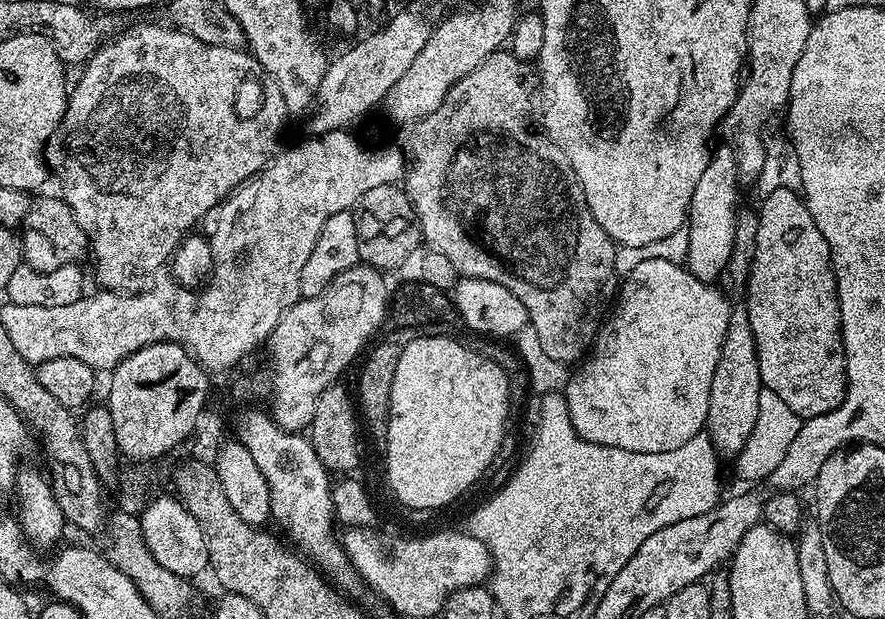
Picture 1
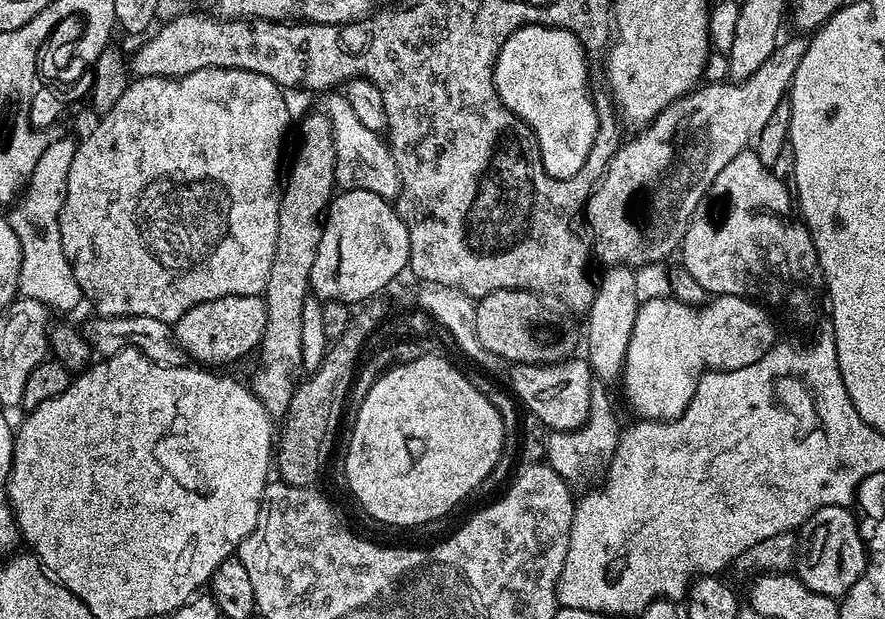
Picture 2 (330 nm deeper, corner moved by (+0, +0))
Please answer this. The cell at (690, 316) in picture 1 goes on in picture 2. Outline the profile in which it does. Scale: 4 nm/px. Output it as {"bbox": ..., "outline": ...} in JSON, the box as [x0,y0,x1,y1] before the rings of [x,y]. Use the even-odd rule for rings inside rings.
{"bbox":[622,294,776,420],"outline":[[[720,294],[709,299],[703,306],[684,304],[675,298],[651,300],[641,304],[622,373],[624,396],[640,420],[677,420],[690,406],[696,387],[705,372],[742,370],[758,362],[770,349],[776,347],[776,324],[768,317],[769,309],[759,308],[752,303],[756,302],[743,296]]]}

